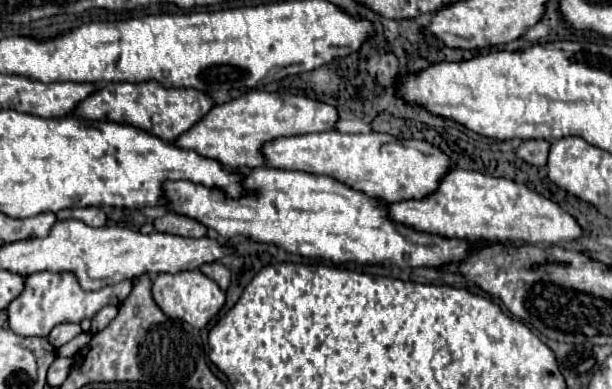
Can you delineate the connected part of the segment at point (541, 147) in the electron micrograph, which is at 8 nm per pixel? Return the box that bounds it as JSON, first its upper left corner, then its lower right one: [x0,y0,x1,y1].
[516,140,550,166]

